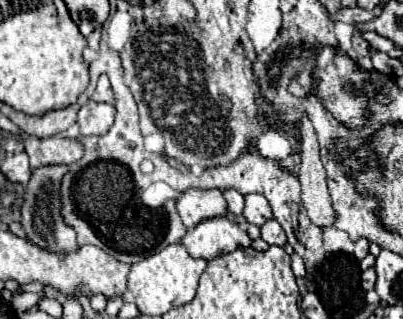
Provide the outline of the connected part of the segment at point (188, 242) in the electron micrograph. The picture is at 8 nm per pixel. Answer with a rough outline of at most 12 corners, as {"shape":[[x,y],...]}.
{"shape":[[228,217],[190,229],[182,245],[206,261],[246,249],[248,233]]}

